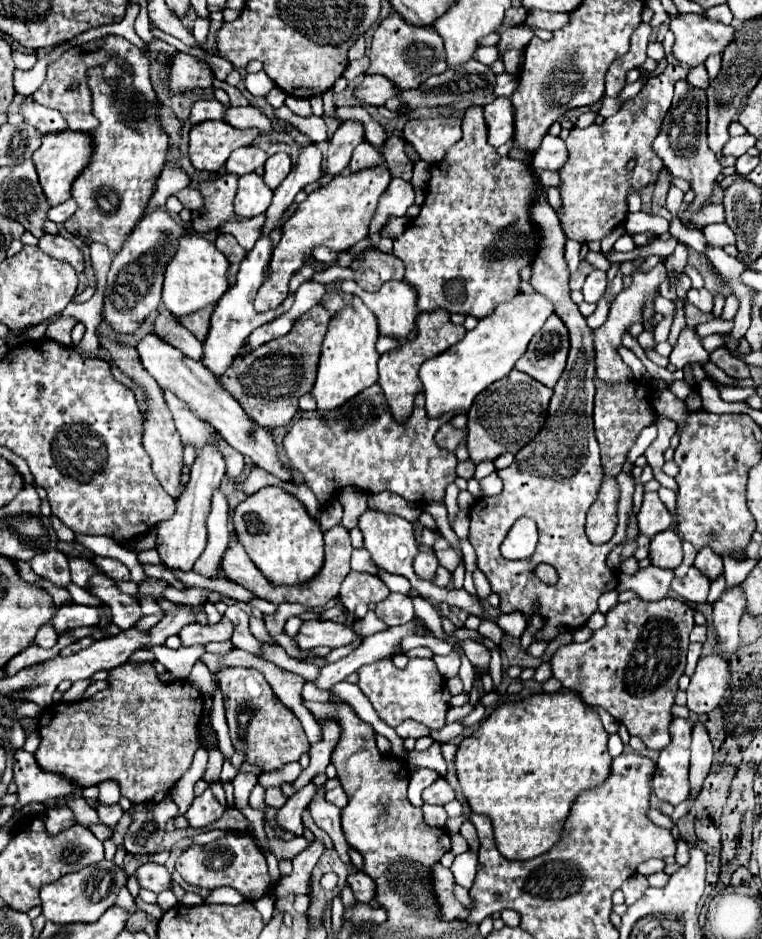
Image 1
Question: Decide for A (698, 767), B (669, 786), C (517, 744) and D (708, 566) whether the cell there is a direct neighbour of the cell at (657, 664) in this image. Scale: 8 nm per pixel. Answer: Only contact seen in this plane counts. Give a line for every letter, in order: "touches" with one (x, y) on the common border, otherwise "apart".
A: apart
B: touches (669, 736)
C: touches (579, 697)
D: apart

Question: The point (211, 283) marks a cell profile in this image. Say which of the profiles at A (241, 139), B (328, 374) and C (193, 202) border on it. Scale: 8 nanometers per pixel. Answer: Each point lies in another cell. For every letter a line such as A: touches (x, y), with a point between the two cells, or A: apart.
A: apart
B: apart
C: apart

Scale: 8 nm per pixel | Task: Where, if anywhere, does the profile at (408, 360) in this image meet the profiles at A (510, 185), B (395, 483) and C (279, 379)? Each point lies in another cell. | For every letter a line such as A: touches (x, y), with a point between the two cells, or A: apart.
A: touches (436, 310)
B: touches (387, 403)
C: apart

